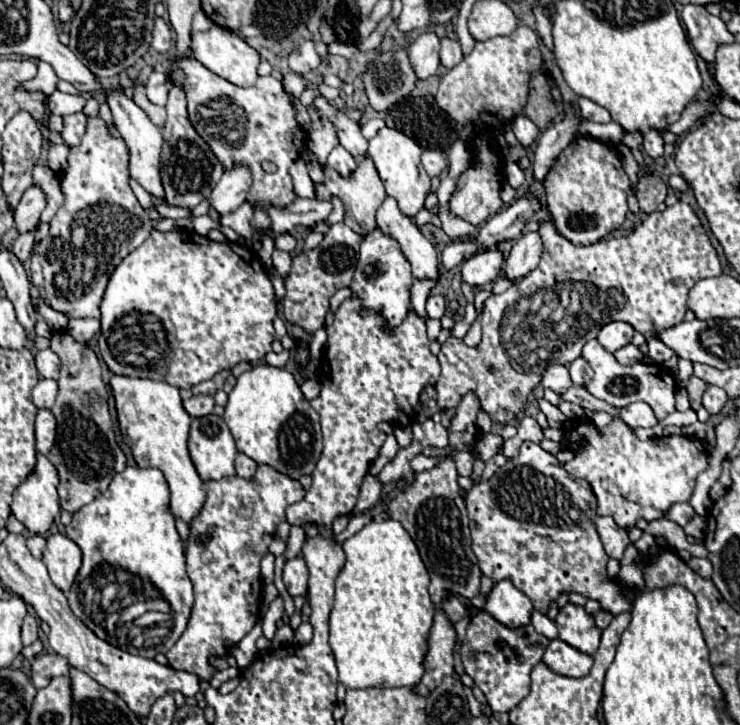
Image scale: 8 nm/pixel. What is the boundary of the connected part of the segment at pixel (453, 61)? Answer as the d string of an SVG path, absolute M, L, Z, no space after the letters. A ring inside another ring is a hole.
M445 36L441 38L441 64L445 68L453 68L457 66L459 62L463 60L463 54L461 54L461 46L457 40Z

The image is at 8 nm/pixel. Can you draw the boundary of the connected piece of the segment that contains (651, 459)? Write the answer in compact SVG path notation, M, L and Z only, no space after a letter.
M581 418L573 428L563 430L559 444L575 454L573 460L565 462L565 470L591 484L597 498L597 516L611 516L621 528L635 526L639 518L647 522L663 518L671 504L689 502L697 474L707 468L707 450L699 440L663 436L643 442L621 418L613 418L605 428Z

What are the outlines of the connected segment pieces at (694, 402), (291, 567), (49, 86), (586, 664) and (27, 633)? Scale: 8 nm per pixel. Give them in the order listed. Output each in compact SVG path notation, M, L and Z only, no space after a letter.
M691 376L689 378L689 384L687 384L687 392L689 392L690 407L694 410L701 412L701 396L703 392L709 388L707 382L703 382L701 378L697 376Z
M295 556L285 562L283 582L285 582L291 596L307 594L307 566L301 556Z
M39 62L39 74L33 80L25 82L21 88L25 88L25 90L41 90L45 94L51 94L57 88L57 82L59 82L59 78L57 78L55 70L47 62Z
M555 638L547 646L543 654L543 664L547 664L553 672L561 676L571 676L571 678L581 678L591 672L593 666L593 656L583 654L581 650L575 650L567 642Z
M27 614L25 620L23 620L23 628L21 628L21 640L23 640L23 646L29 646L37 640L37 632L39 632L39 622L33 614Z

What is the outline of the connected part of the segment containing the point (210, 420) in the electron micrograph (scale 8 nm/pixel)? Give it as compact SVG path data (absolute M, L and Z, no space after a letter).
M207 414L207 416L195 418L191 422L189 454L191 454L191 460L193 460L193 464L195 464L201 480L219 480L219 478L225 478L225 476L233 476L235 474L233 460L235 460L237 448L235 448L233 434L229 432L229 428L227 428L227 424L223 422L221 416Z

